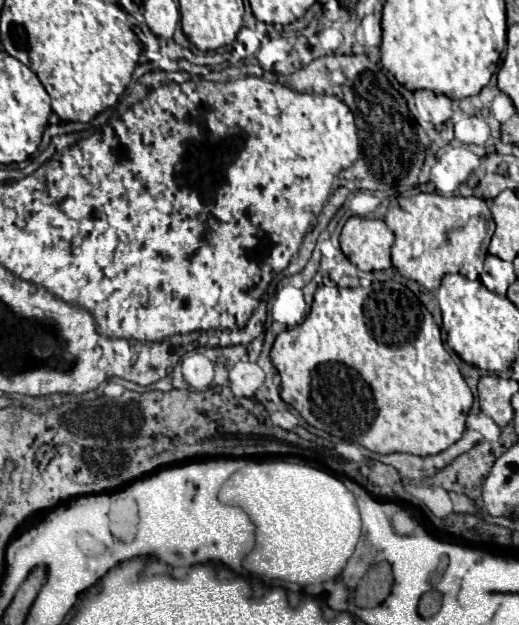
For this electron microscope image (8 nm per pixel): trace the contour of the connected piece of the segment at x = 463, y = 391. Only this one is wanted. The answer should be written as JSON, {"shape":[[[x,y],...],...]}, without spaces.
{"shape":[[[387,280],[387,282],[373,282],[369,288],[331,288],[331,286],[319,286],[315,292],[315,300],[311,304],[311,310],[307,314],[307,318],[303,320],[303,324],[283,330],[273,348],[271,348],[271,362],[277,368],[279,376],[281,376],[281,398],[283,402],[287,402],[289,406],[293,406],[303,420],[319,430],[325,430],[337,438],[349,440],[349,442],[357,442],[363,448],[377,452],[377,454],[391,454],[391,452],[409,452],[415,456],[433,456],[443,452],[445,448],[449,448],[451,444],[455,444],[461,434],[465,432],[465,420],[467,414],[471,410],[473,404],[473,394],[469,390],[469,386],[465,384],[457,364],[451,360],[449,352],[443,346],[441,340],[441,332],[439,326],[435,324],[433,316],[429,314],[429,310],[417,300],[417,296],[403,284]]]}

